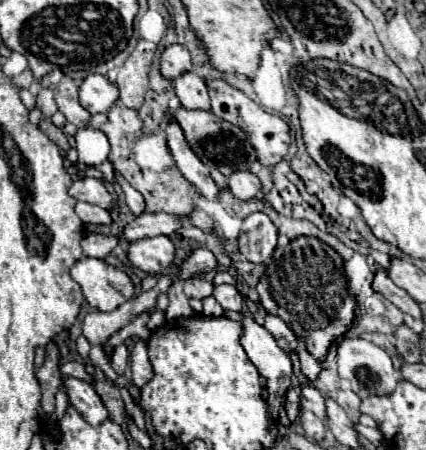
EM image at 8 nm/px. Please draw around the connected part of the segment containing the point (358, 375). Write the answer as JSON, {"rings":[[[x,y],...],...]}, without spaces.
{"rings":[[[342,338],[338,342],[338,374],[340,378],[350,382],[350,388],[360,396],[360,398],[368,398],[374,394],[390,394],[398,380],[402,380],[400,372],[394,370],[390,356],[376,344],[362,340],[362,338]]]}

